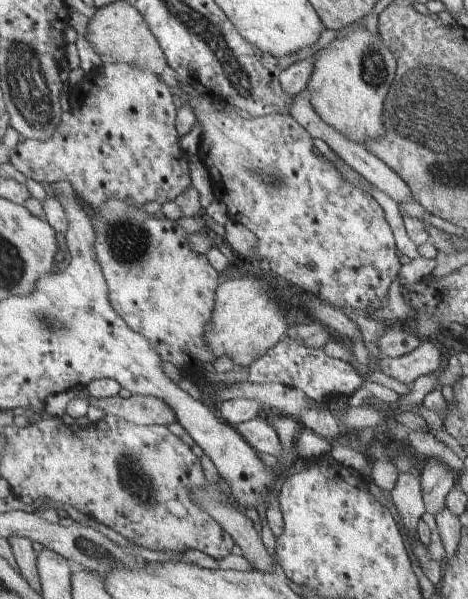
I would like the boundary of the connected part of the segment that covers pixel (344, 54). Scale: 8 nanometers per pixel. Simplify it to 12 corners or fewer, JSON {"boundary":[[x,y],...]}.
{"boundary":[[363,27],[319,50],[315,113],[353,143],[381,139],[392,47]]}

